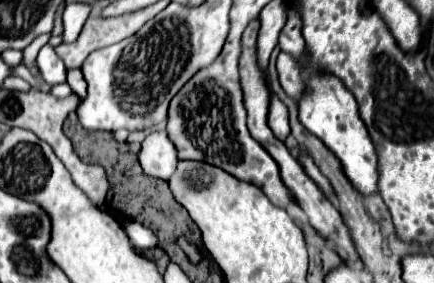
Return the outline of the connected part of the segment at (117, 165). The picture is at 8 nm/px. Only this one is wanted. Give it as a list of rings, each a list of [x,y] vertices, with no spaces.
[[[69,116],[65,120],[65,134],[69,136],[69,140],[73,142],[73,148],[77,152],[77,156],[83,162],[91,162],[91,164],[99,164],[107,170],[107,178],[111,182],[111,190],[109,190],[109,198],[111,204],[117,212],[121,212],[123,216],[149,226],[157,236],[159,236],[159,248],[165,250],[165,246],[177,246],[177,238],[179,236],[187,236],[187,240],[195,246],[201,248],[201,232],[199,228],[193,224],[193,220],[189,218],[187,210],[175,202],[167,182],[159,180],[159,178],[149,178],[143,174],[139,162],[137,162],[137,152],[139,152],[139,144],[129,144],[129,142],[117,142],[113,138],[111,132],[89,132],[85,130],[75,116]]]

